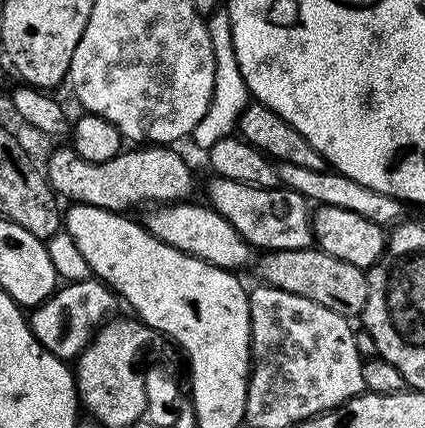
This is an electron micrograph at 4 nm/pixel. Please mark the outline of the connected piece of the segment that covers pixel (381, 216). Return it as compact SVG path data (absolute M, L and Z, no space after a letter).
M280 162L276 165L275 171L279 177L280 187L297 192L315 206L345 208L348 212L357 212L357 216L365 216L365 220L373 220L373 224L384 228L394 228L404 221L405 204L401 199L373 192L373 188L365 188L365 184L357 184L357 180L349 180L349 176L339 174L333 169L314 170L298 164Z

